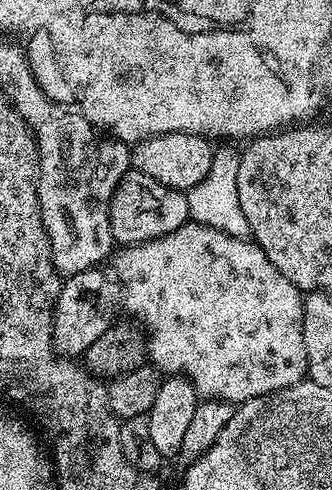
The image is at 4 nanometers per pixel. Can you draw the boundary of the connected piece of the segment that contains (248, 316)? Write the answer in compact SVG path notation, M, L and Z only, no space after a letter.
M190 222L179 226L179 230L171 234L142 244L130 244L122 247L120 251L111 260L112 271L121 285L119 304L124 311L126 308L133 315L130 317L136 323L141 325L147 337L148 363L152 364L158 372L171 376L185 376L195 386L198 397L207 400L225 400L234 406L246 404L251 398L259 398L263 394L283 390L287 386L299 384L306 379L307 350L303 350L303 306L305 305L303 293L301 289L294 286L291 278L275 270L271 258L267 258L267 254L263 254L263 250L252 239L229 236L218 228Z

